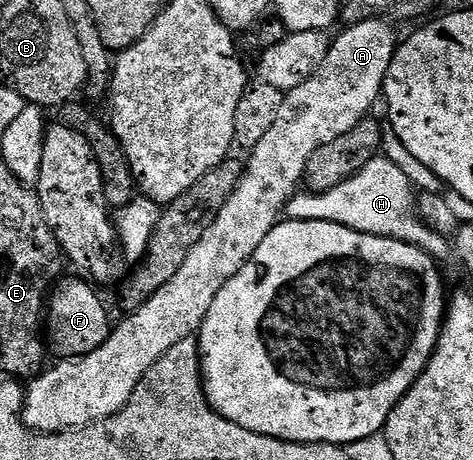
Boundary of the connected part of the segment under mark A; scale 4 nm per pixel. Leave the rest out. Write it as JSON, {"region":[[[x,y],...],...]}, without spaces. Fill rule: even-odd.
{"region":[[[371,18],[346,26],[342,30],[344,33],[332,40],[331,50],[327,52],[325,63],[321,63],[319,70],[308,81],[301,83],[301,87],[286,90],[281,111],[277,111],[277,123],[273,123],[265,139],[261,139],[261,143],[250,150],[248,157],[251,158],[246,158],[243,178],[237,191],[229,195],[229,203],[225,203],[221,215],[217,215],[193,251],[189,251],[185,263],[181,263],[181,271],[177,271],[177,275],[173,275],[173,279],[169,279],[169,283],[165,283],[165,287],[161,287],[161,291],[157,291],[140,309],[128,312],[127,318],[112,328],[109,339],[105,339],[97,351],[84,357],[60,360],[60,365],[40,372],[26,386],[21,416],[28,429],[36,433],[65,433],[93,425],[96,421],[106,421],[127,406],[137,383],[141,383],[149,367],[165,356],[169,347],[177,347],[181,339],[198,334],[221,287],[225,287],[225,283],[229,283],[229,279],[233,279],[233,275],[245,267],[257,247],[265,243],[265,235],[269,235],[269,231],[273,231],[273,227],[279,224],[287,202],[304,180],[309,159],[313,159],[318,149],[333,143],[333,139],[353,131],[353,127],[360,125],[370,114],[367,112],[374,107],[375,100],[380,100],[389,63],[401,44],[401,37],[395,34],[394,28],[396,26],[386,18]]]}

